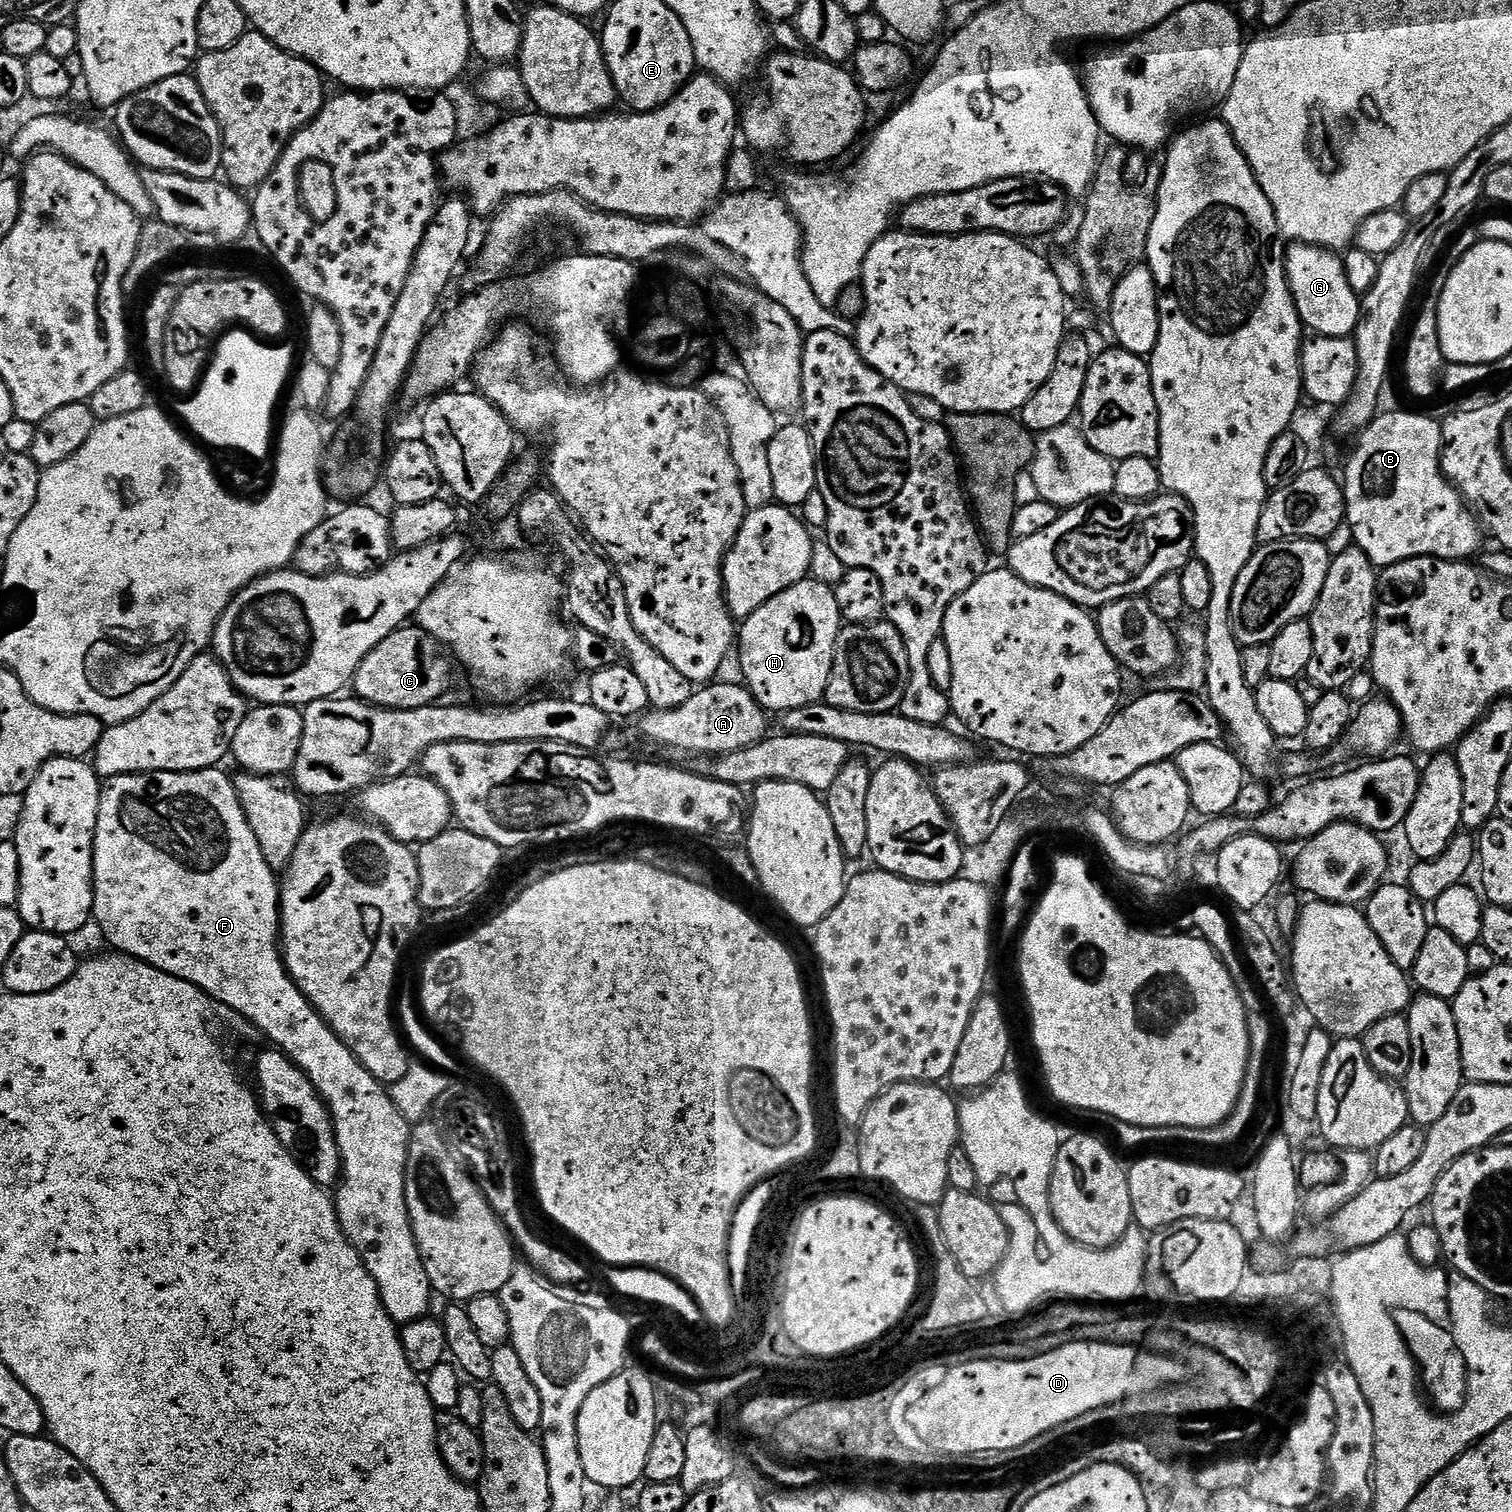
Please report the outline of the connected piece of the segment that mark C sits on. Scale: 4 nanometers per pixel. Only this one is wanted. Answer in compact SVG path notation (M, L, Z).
M405 626L394 630L390 638L378 642L378 646L362 658L350 688L356 691L353 692L355 699L363 700L365 704L409 712L437 703L443 692L451 690L452 668L453 661L429 632L419 626Z

